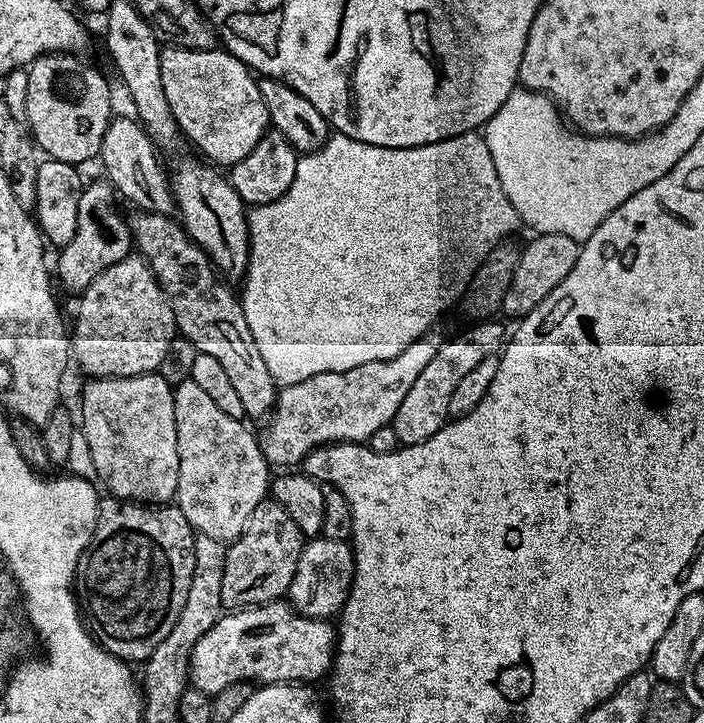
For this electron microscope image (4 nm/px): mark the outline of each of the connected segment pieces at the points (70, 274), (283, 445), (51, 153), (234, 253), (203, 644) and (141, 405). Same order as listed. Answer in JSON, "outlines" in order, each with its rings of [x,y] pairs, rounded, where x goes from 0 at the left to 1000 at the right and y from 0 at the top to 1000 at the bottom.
{"outlines":[[[[142,246],[132,254],[121,253],[111,274],[111,318],[105,318],[105,329],[92,343],[84,344],[85,354],[77,360],[77,382],[97,404],[112,407],[128,396],[128,390],[151,373],[151,368],[162,368],[182,354],[190,343],[188,320],[182,315],[178,295],[165,289],[168,267],[152,248]]],[[[609,456],[595,465],[571,490],[560,490],[560,495],[548,495],[537,501],[514,501],[514,506],[503,506],[497,512],[484,515],[464,515],[463,517],[446,517],[429,528],[402,533],[393,541],[392,559],[386,564],[386,574],[379,577],[381,593],[368,599],[369,621],[381,635],[382,643],[398,646],[398,650],[409,650],[416,645],[430,643],[432,635],[449,620],[459,620],[462,614],[514,614],[527,610],[537,595],[553,591],[565,573],[565,562],[571,562],[571,550],[582,541],[582,534],[605,512],[611,495],[622,490],[622,484],[631,477],[632,461]]],[[[75,72],[67,77],[57,77],[48,87],[38,90],[37,158],[43,187],[53,206],[64,217],[119,230],[124,221],[135,223],[141,217],[145,191],[162,162],[162,154],[152,108],[139,95],[118,89],[114,82],[115,79],[108,75]]],[[[284,219],[277,220],[256,221],[246,230],[244,235],[241,232],[244,271],[249,277],[249,292],[253,295],[254,308],[271,332],[295,353],[303,371],[313,378],[320,389],[345,389],[347,379],[352,373],[352,295],[349,284],[347,278],[338,274],[335,264],[330,261],[322,242],[314,241],[311,243],[307,239],[311,237],[300,225]]],[[[399,827],[395,830],[385,830],[382,835],[368,835],[359,841],[342,841],[339,844],[324,844],[314,851],[313,859],[304,866],[298,866],[298,871],[293,871],[293,877],[287,877],[287,882],[281,882],[281,888],[276,893],[276,899],[270,905],[270,921],[267,923],[267,939],[271,950],[287,954],[288,957],[304,960],[310,954],[321,954],[321,949],[332,949],[332,943],[357,943],[364,949],[374,949],[376,946],[412,946],[416,943],[449,943],[456,938],[467,934],[472,923],[472,914],[477,906],[477,887],[480,884],[480,874],[476,867],[470,869],[470,862],[466,858],[447,858],[439,852],[432,852],[428,846],[420,845],[408,828]]],[[[222,515],[185,523],[131,523],[119,537],[116,614],[125,618],[131,647],[166,690],[209,697],[240,696],[253,672],[253,606],[247,589],[247,537]]]]}

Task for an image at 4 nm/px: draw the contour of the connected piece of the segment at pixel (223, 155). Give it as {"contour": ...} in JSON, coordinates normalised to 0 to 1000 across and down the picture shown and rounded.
{"contour":[[[234,65],[227,73],[230,91],[230,124],[236,124],[236,141],[241,141],[241,152],[250,165],[250,176],[261,183],[284,203],[283,214],[294,219],[303,228],[328,230],[344,224],[361,202],[382,181],[384,167],[378,141],[372,141],[372,130],[365,107],[358,95],[351,94],[338,80],[332,80],[311,65],[293,69],[270,69],[268,66]]]}

